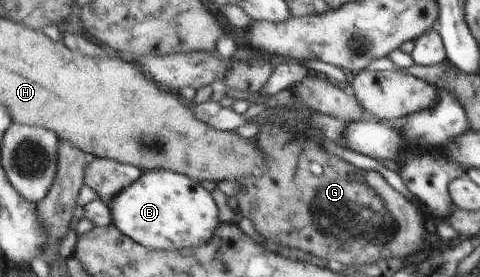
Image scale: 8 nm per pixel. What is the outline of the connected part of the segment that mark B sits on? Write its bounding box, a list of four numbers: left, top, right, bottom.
[108,170,221,250]

